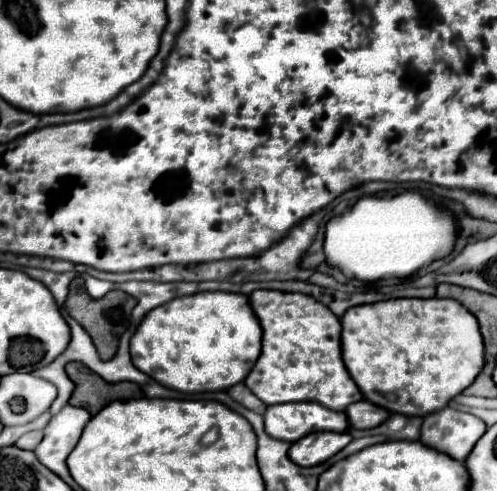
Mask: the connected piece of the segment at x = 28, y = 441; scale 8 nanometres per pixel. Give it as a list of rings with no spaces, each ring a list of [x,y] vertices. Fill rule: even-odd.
[[[30,431],[30,433],[26,433],[26,435],[22,435],[18,441],[16,441],[16,445],[20,447],[20,449],[36,449],[36,445],[42,441],[42,431]]]

